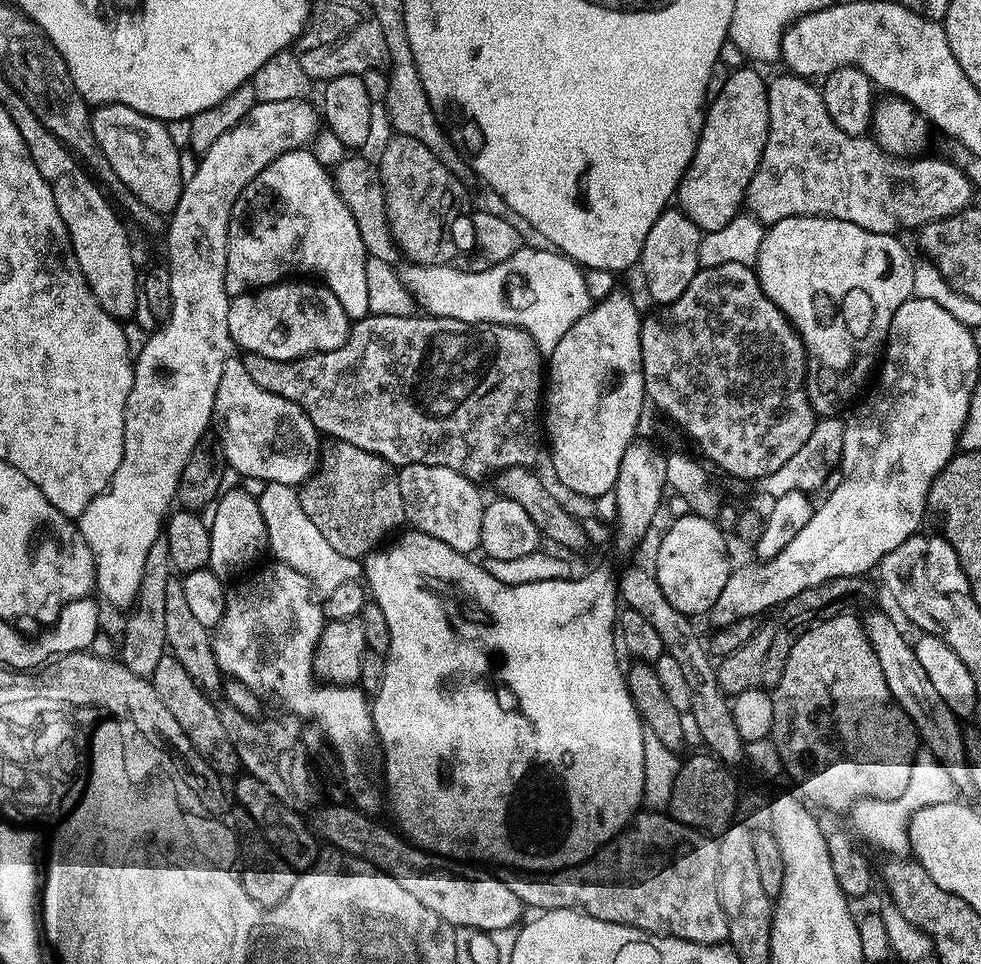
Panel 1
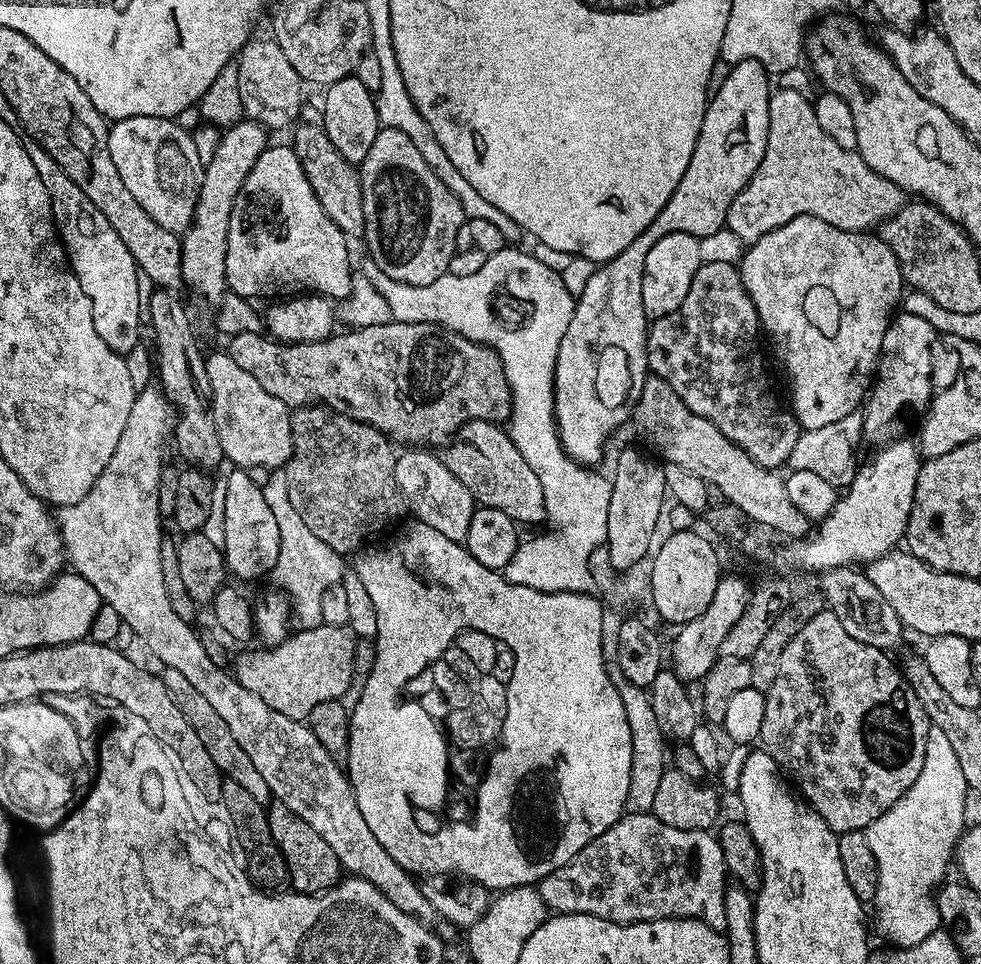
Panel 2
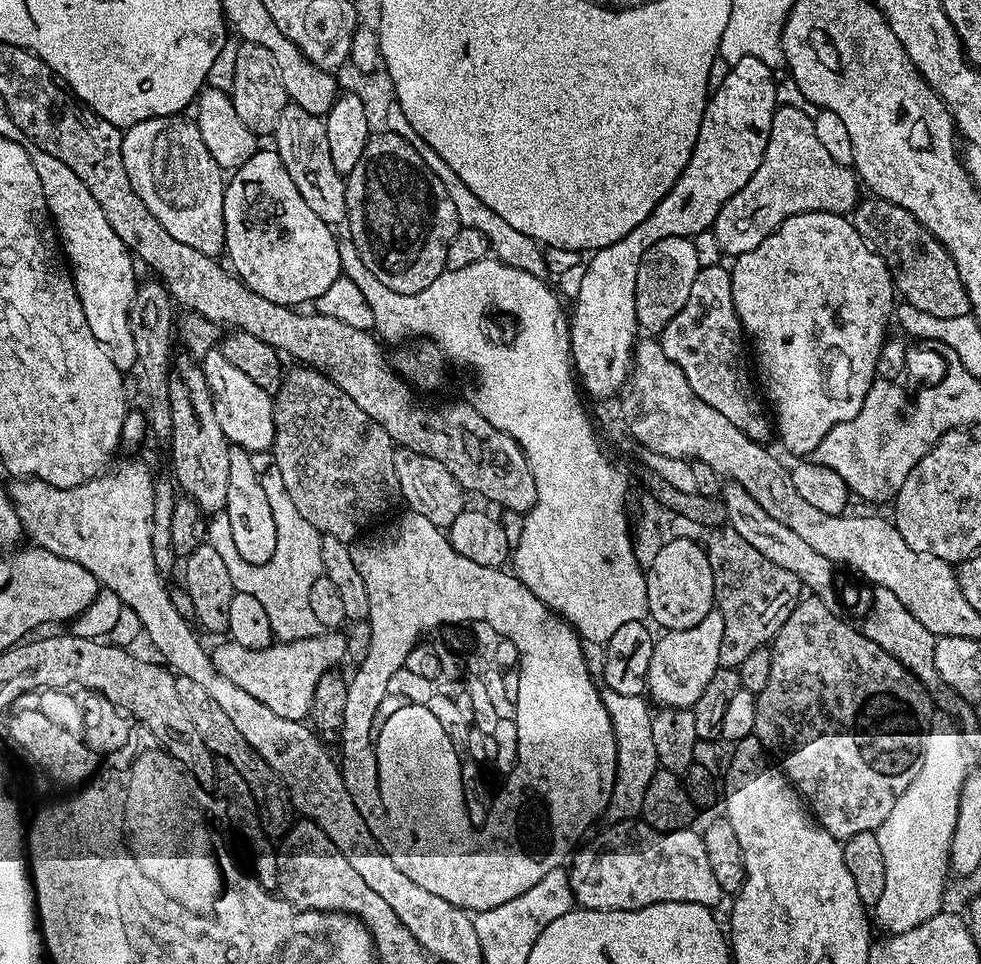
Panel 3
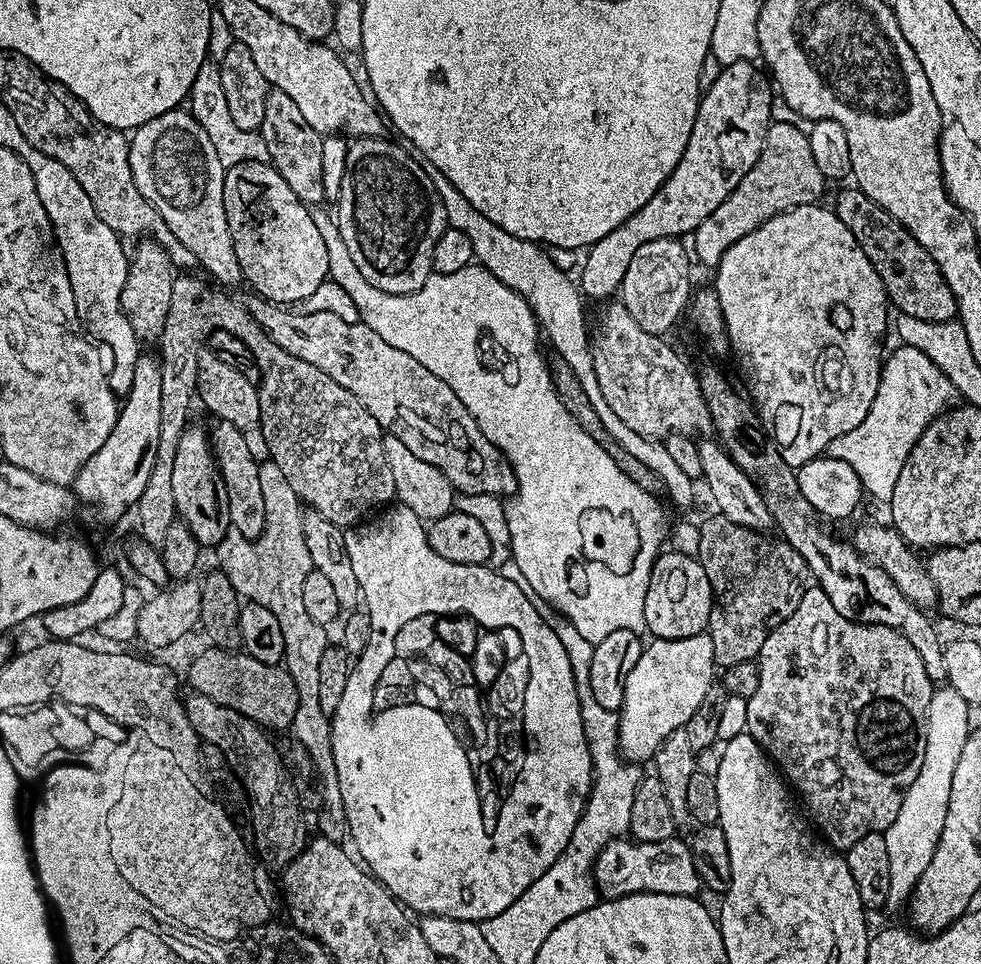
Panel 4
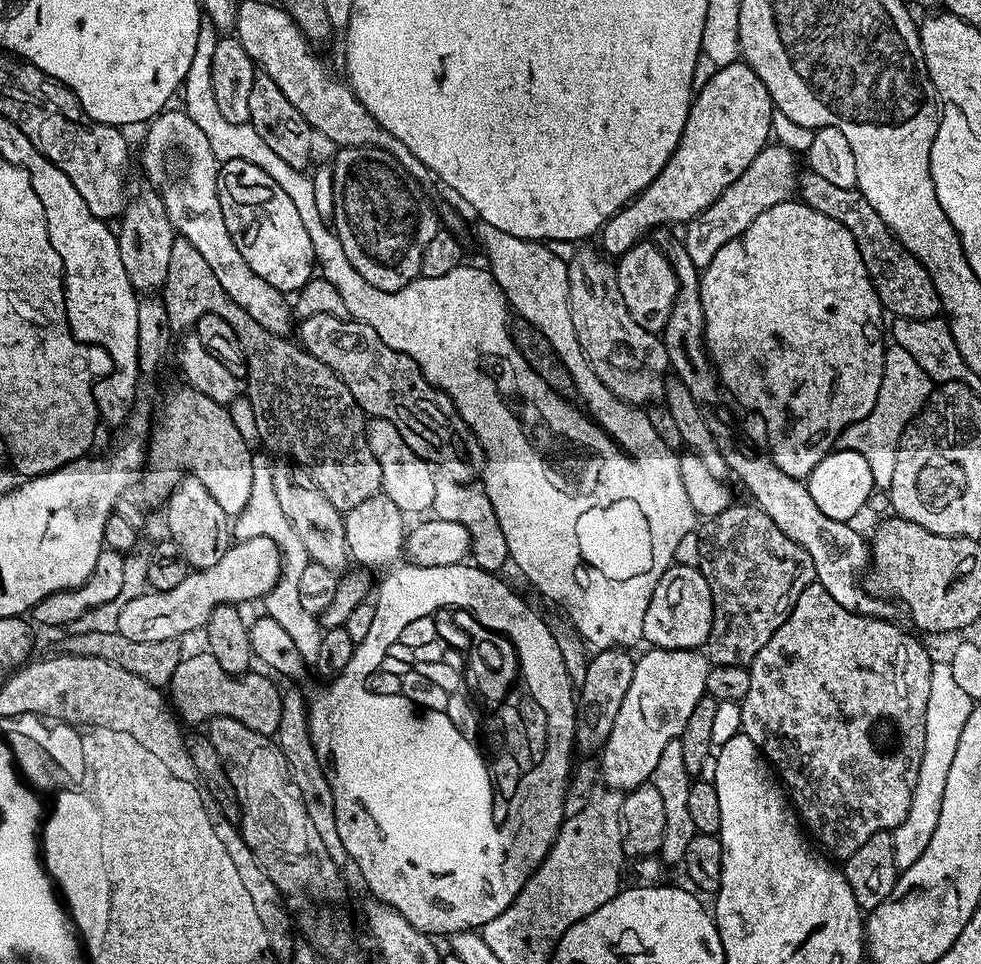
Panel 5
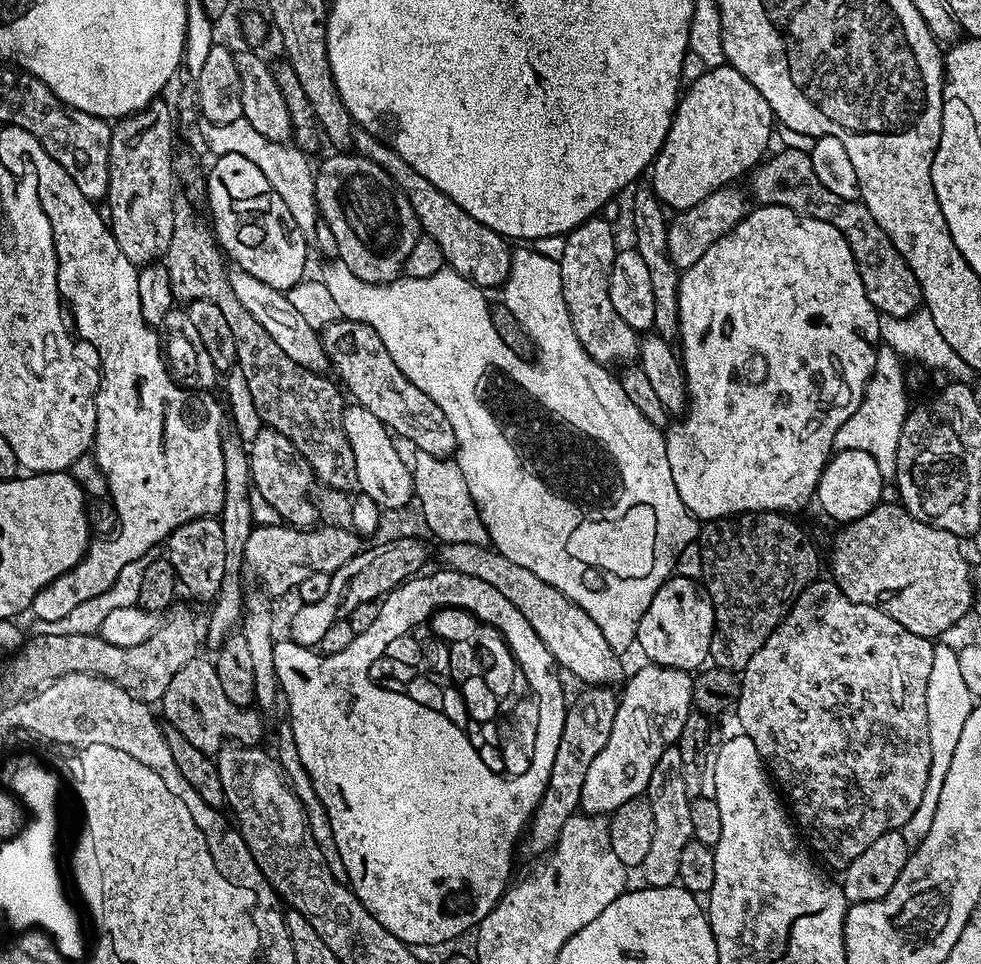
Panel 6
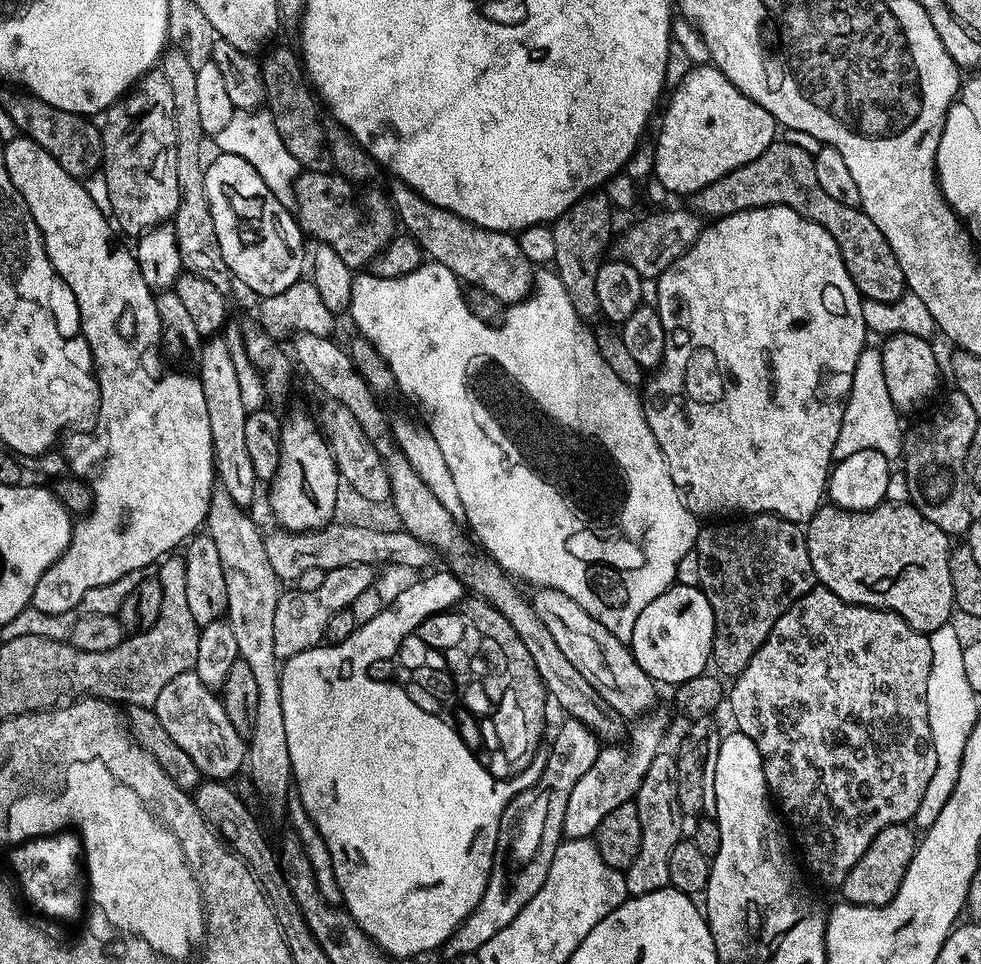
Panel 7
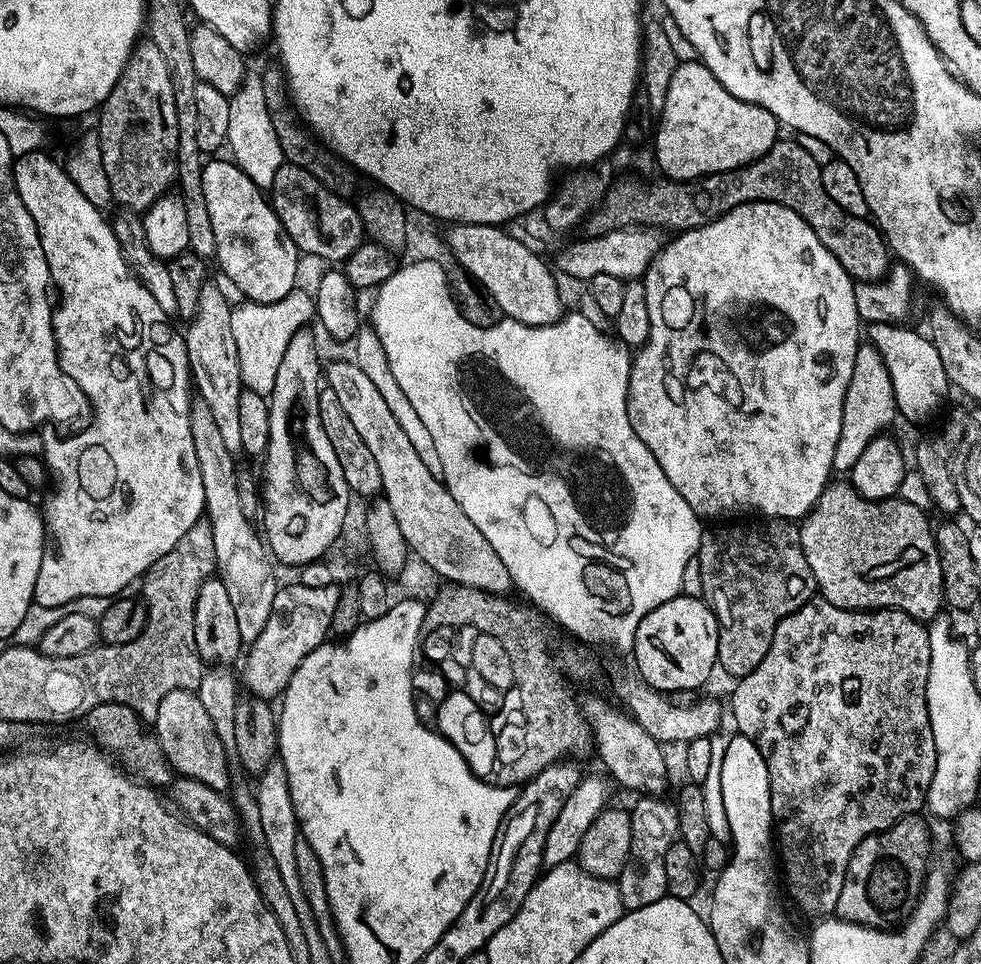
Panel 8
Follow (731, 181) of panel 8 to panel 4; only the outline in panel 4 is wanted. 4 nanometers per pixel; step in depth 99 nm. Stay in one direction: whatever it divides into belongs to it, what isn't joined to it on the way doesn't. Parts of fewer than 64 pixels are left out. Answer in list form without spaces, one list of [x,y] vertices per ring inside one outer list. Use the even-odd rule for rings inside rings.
[[[855,186],[844,188],[837,194],[834,211],[846,230],[854,234],[866,258],[870,258],[870,266],[878,270],[889,305],[899,315],[922,318],[922,322],[957,319],[956,299],[950,286],[946,286],[946,278],[942,278],[942,270],[938,270],[934,258],[922,250],[919,242],[893,216],[886,214],[886,210],[878,207],[861,188]]]

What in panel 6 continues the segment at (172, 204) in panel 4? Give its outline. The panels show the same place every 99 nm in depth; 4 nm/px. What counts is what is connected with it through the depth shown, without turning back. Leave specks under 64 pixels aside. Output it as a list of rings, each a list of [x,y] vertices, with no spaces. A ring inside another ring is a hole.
[[[232,266],[228,268],[228,277],[230,278],[230,290],[234,290],[234,295],[246,310],[250,310],[251,316],[260,323],[262,330],[278,342],[279,348],[286,353],[292,361],[298,362],[298,366],[306,366],[310,370],[324,374],[329,371],[330,363],[328,355],[324,349],[324,342],[321,333],[294,306],[290,306],[287,295],[281,289],[274,286],[266,286],[266,282],[258,282],[246,270]]]

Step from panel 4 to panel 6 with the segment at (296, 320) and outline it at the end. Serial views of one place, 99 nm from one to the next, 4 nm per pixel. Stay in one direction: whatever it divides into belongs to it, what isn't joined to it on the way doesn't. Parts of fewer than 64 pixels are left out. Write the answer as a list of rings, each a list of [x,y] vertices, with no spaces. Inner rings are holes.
[[[341,318],[323,329],[322,339],[331,367],[340,374],[339,383],[355,403],[370,410],[370,414],[381,420],[401,441],[409,440],[413,449],[445,458],[457,451],[454,426],[450,426],[446,414],[442,414],[434,398],[422,394],[422,390],[394,366],[390,350],[382,346],[382,338],[378,338],[374,329],[362,322]]]

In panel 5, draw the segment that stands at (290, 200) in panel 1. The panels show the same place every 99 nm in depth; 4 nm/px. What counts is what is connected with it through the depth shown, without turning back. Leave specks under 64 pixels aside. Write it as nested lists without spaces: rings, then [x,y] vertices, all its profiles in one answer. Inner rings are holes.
[[[223,161],[220,164],[220,205],[234,246],[258,278],[266,278],[270,286],[285,294],[299,293],[304,284],[313,279],[314,246],[310,246],[302,218],[286,190],[282,190],[266,170],[258,170],[254,162]]]

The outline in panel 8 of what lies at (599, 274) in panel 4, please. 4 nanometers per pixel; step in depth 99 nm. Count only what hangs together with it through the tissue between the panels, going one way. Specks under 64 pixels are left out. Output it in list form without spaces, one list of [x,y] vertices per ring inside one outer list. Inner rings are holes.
[[[699,59],[685,60],[680,62],[674,70],[673,77],[670,78],[669,89],[666,90],[666,98],[664,108],[658,113],[658,123],[654,128],[654,149],[655,149],[655,167],[663,173],[669,180],[698,180],[701,176],[709,176],[715,172],[725,172],[726,170],[734,170],[741,168],[743,164],[749,164],[752,160],[757,160],[762,154],[766,154],[770,150],[770,146],[774,146],[778,139],[778,121],[774,118],[774,114],[770,114],[770,110],[766,110],[757,104],[750,102],[742,102],[742,98],[734,98],[734,94],[730,94],[730,90],[726,90],[722,86],[722,82],[718,82],[718,78],[714,78],[714,74],[710,74],[710,70]]]

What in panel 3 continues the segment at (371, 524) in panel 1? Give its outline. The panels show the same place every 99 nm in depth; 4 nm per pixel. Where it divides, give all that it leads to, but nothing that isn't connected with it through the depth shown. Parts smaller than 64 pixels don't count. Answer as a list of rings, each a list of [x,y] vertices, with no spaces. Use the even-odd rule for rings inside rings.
[[[307,366],[292,367],[296,368],[290,369],[289,372],[287,369],[283,373],[280,388],[275,392],[272,402],[274,436],[270,451],[274,466],[281,472],[282,482],[286,485],[286,494],[290,494],[290,498],[294,501],[294,506],[298,509],[298,514],[302,514],[302,518],[306,518],[306,522],[310,522],[310,526],[314,526],[314,530],[319,532],[321,537],[333,536],[345,542],[355,541],[361,533],[371,529],[377,523],[375,520],[379,516],[386,515],[396,503],[398,505],[401,503],[402,497],[398,473],[394,471],[394,454],[396,453],[397,445],[393,444],[390,434],[386,434],[386,430],[382,430],[382,426],[378,426],[378,422],[374,422],[374,418],[370,418],[370,414],[366,414],[366,410],[362,410],[362,406],[358,406],[358,402],[354,402],[354,398],[350,398],[350,394],[343,392],[324,373],[317,372],[315,368]]]

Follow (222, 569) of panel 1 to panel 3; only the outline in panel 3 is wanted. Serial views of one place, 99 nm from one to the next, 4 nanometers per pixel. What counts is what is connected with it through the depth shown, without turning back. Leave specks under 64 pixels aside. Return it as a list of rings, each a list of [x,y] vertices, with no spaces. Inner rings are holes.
[[[230,447],[230,486],[228,487],[228,525],[232,541],[240,549],[240,557],[247,564],[264,564],[274,554],[276,527],[274,514],[270,514],[270,502],[266,490],[262,490],[261,473],[254,470],[250,452],[244,448]]]

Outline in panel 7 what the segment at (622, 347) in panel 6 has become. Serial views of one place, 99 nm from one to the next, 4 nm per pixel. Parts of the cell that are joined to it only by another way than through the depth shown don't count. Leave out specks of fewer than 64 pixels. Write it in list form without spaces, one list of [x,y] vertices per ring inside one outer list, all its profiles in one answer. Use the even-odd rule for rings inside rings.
[[[597,190],[584,196],[566,214],[562,214],[551,225],[554,234],[554,270],[562,278],[562,286],[570,294],[570,302],[574,302],[574,310],[580,319],[588,322],[591,316],[600,316],[598,294],[594,291],[594,282],[598,279],[598,270],[605,259],[604,247],[613,239],[612,214],[614,207],[604,190]]]

